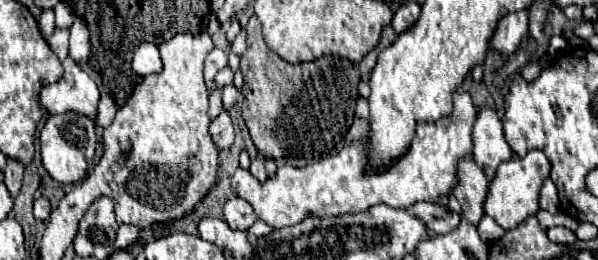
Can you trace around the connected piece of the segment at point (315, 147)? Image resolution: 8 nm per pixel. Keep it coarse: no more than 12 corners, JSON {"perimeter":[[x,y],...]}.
{"perimeter":[[247,23],[245,125],[263,157],[329,155],[359,81],[359,63],[285,63]]}

